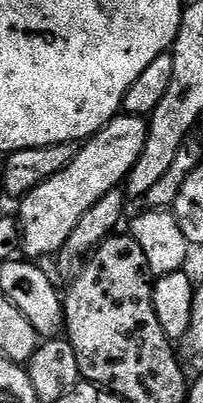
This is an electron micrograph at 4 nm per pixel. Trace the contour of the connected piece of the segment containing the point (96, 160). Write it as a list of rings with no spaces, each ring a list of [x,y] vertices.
[[[119,113],[103,130],[81,143],[77,156],[63,170],[24,195],[20,229],[22,254],[27,259],[42,260],[38,258],[57,255],[68,236],[72,236],[72,228],[80,224],[80,216],[84,216],[96,200],[108,196],[108,192],[119,189],[129,179],[140,160],[140,152],[144,152],[147,129],[146,118]]]

